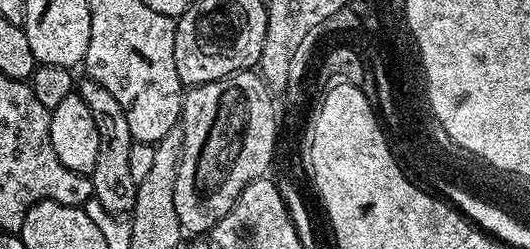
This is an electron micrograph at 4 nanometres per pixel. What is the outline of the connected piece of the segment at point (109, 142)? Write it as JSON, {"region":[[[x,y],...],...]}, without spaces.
{"region":[[[84,76],[78,82],[77,92],[81,99],[85,99],[85,107],[93,115],[93,123],[97,127],[97,163],[93,163],[91,192],[94,200],[105,207],[105,211],[116,215],[127,215],[135,206],[136,181],[129,172],[129,147],[133,147],[135,136],[129,131],[129,122],[125,119],[125,111],[121,111],[121,103],[113,99],[113,94],[105,91],[101,83],[92,77]]]}

